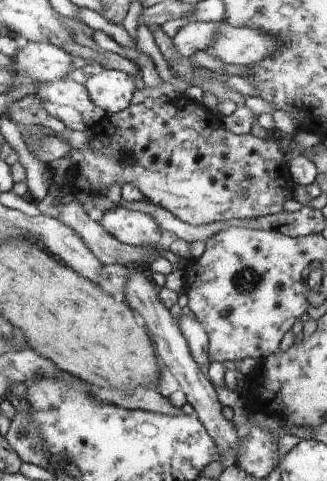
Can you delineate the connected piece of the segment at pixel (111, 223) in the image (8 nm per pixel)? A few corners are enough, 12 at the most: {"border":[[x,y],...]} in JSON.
{"border":[[123,206],[99,223],[119,241],[137,247],[159,243],[152,215]]}

